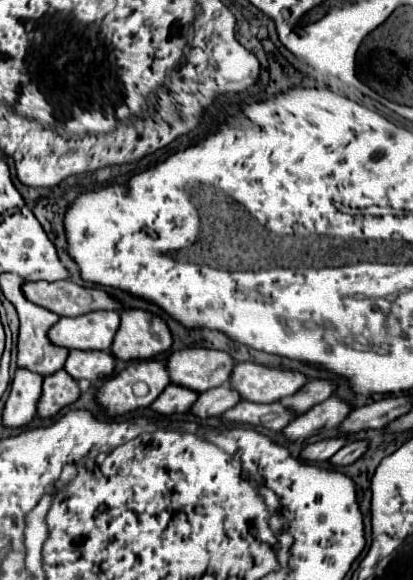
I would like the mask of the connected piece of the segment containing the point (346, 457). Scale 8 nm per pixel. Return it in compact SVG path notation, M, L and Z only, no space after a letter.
M351 441L351 443L347 443L343 449L339 449L329 461L333 463L333 465L351 465L351 463L355 463L359 457L363 457L365 455L365 451L369 449L369 441Z

